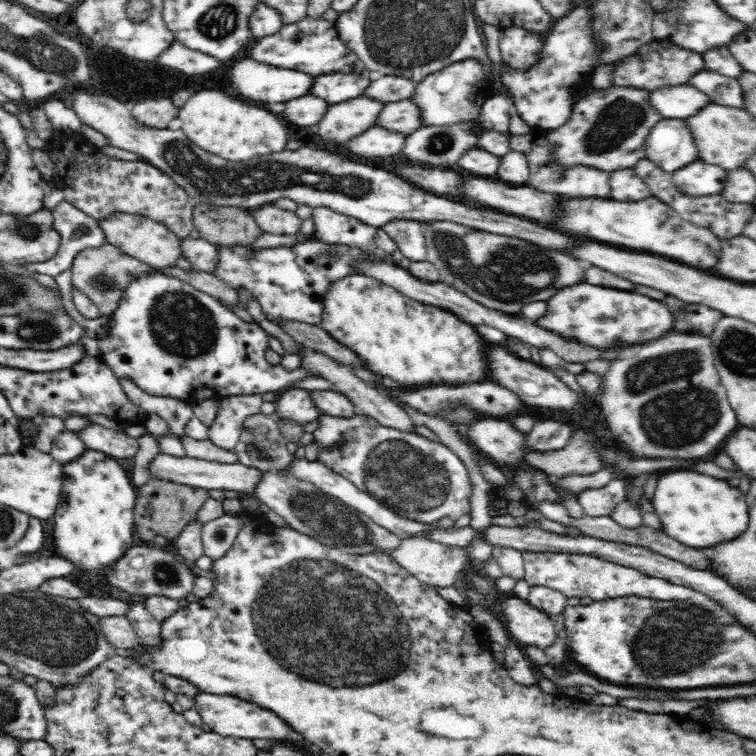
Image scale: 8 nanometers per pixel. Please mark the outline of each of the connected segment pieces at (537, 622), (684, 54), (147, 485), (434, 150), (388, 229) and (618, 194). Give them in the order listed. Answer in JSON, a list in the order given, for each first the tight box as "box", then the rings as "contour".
[{"box":[502,595,558,649],"contour":[[[512,595],[502,603],[502,612],[507,634],[521,647],[532,645],[545,649],[558,638],[551,615],[538,610],[527,600]]]},{"box":[613,41,707,92],"contour":[[[656,41],[644,45],[640,51],[617,62],[613,86],[630,86],[648,92],[663,87],[687,85],[694,74],[707,70],[702,53],[680,47],[670,41]]]},{"box":[134,478,211,543],"contour":[[[152,478],[137,488],[136,505],[134,508],[134,533],[137,543],[153,543],[155,536],[175,539],[195,520],[196,513],[205,503],[211,502],[204,488],[193,488],[168,479]]]},{"box":[401,121,479,168],"contour":[[[475,121],[447,125],[423,126],[411,132],[404,142],[401,157],[407,162],[418,163],[428,167],[454,168],[455,163],[466,150],[476,147],[479,128]]]},{"box":[381,219,426,262],"contour":[[[394,219],[381,227],[392,238],[392,241],[397,244],[397,248],[400,249],[404,257],[416,262],[426,261],[424,224],[412,219]]]},{"box":[609,168,650,202],"contour":[[[633,168],[615,170],[609,173],[610,196],[620,202],[636,202],[650,196],[648,185],[639,178]]]}]

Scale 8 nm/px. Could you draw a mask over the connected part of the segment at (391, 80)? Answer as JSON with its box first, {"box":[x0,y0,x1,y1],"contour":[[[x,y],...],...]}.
{"box":[364,75,416,104],"contour":[[[376,75],[364,96],[382,101],[384,104],[398,102],[412,98],[416,86],[412,79],[394,75]]]}

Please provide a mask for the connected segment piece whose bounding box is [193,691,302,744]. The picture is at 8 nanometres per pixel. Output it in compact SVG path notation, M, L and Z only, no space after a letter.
M204 691L194 695L193 699L196 704L195 710L201 716L202 722L222 736L247 739L266 738L266 740L280 741L285 744L302 742L300 734L289 728L281 718L270 710L256 706L253 702L232 698L230 695L208 694Z

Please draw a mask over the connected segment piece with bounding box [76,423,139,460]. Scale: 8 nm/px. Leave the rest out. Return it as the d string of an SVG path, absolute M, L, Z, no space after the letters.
M97 423L86 426L84 430L80 430L76 434L88 449L99 450L116 460L134 458L139 449L136 439L126 433L103 428Z

